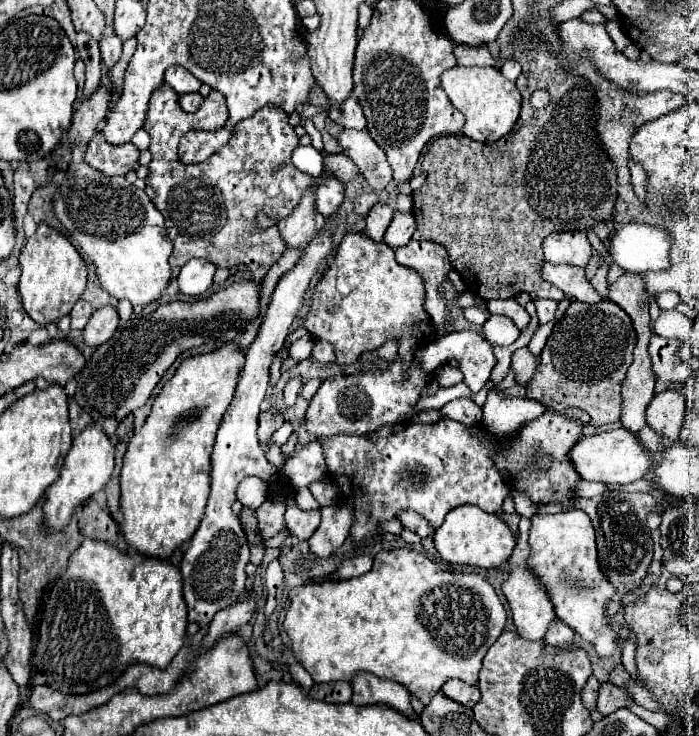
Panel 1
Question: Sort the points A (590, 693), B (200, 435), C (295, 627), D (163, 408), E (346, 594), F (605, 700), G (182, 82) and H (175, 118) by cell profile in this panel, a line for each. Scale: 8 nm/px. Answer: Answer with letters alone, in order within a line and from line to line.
A
B D
C E
F
G
H

